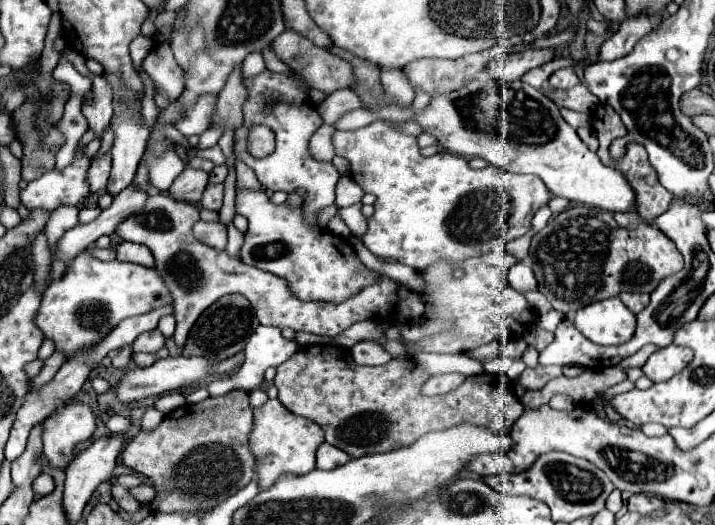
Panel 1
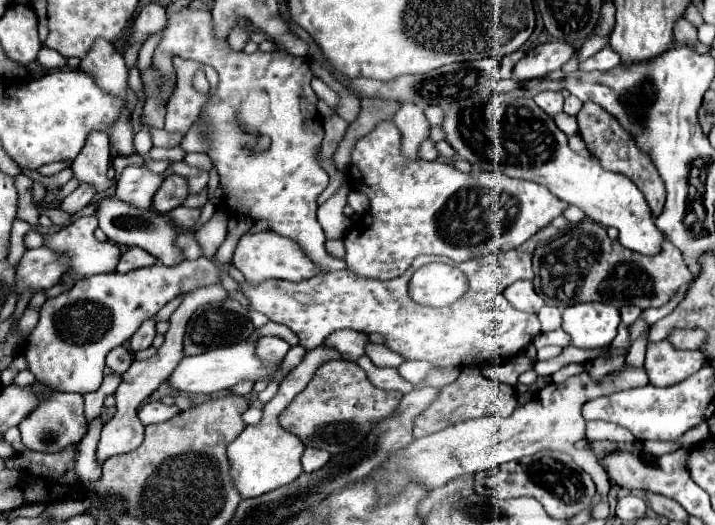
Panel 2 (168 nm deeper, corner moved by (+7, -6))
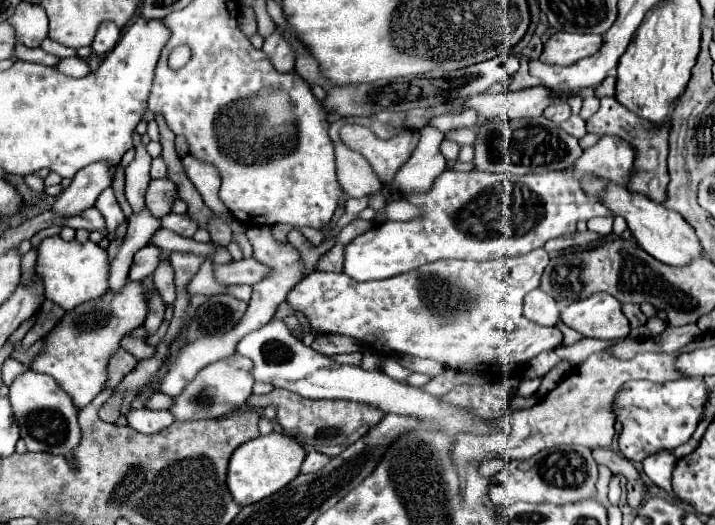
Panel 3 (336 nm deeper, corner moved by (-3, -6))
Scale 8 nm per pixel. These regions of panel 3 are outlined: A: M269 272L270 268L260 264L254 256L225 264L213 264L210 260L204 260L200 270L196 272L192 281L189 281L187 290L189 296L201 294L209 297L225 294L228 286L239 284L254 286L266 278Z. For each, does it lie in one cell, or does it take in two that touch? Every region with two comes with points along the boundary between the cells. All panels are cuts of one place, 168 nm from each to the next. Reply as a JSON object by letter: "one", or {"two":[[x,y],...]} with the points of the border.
{"A":{"two":[[213,264],[215,277],[222,283],[229,285]]}}

